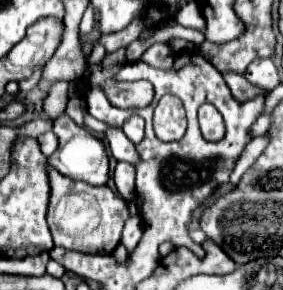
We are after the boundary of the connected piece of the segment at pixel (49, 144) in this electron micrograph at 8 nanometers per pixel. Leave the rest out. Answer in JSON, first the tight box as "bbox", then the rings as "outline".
{"bbox":[38,132,58,156],"outline":[[[46,132],[46,134],[42,134],[42,136],[38,138],[38,144],[40,144],[40,150],[42,150],[46,156],[50,156],[50,154],[54,154],[54,150],[58,148],[58,138],[56,138],[54,132]]]}

